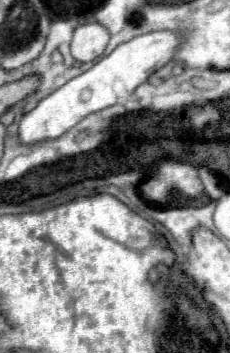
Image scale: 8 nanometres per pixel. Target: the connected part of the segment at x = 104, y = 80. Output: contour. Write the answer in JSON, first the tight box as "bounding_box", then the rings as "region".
{"bounding_box":[18,31,180,145],"region":[[[154,31],[118,45],[110,55],[102,57],[88,71],[74,77],[72,81],[68,81],[48,97],[40,99],[40,103],[32,111],[28,111],[18,123],[20,143],[36,145],[42,141],[52,141],[62,137],[86,115],[114,105],[122,93],[134,91],[138,85],[142,85],[154,71],[164,67],[174,57],[178,47],[180,47],[180,35],[176,31]]]}

